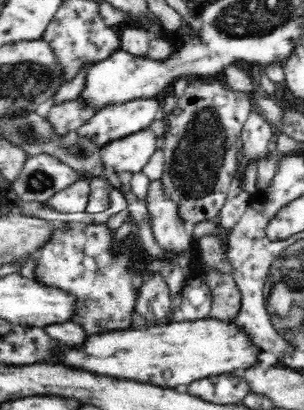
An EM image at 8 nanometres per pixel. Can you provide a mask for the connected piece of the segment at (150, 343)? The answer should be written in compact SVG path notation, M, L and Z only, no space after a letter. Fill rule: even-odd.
M202 318L196 321L182 321L182 322L174 322L170 321L166 324L158 324L150 325L149 327L144 327L144 329L136 329L136 328L128 328L125 330L116 330L113 332L108 332L105 334L100 334L97 336L88 336L88 339L81 345L78 346L78 349L70 349L70 346L64 346L64 357L61 363L63 365L78 365L78 367L82 367L82 369L92 370L94 369L94 373L102 373L102 375L109 375L110 377L122 378L122 379L130 379L132 381L138 381L146 384L157 385L163 388L177 387L180 389L184 389L189 383L196 381L197 379L217 376L218 374L228 373L228 372L236 372L236 371L246 371L247 369L257 367L258 363L258 355L260 355L261 346L254 345L252 337L249 336L249 333L246 333L244 329L241 328L240 325L237 325L236 322L225 322L220 321L218 318ZM164 371L170 371L172 373L172 378L169 381L164 379Z

